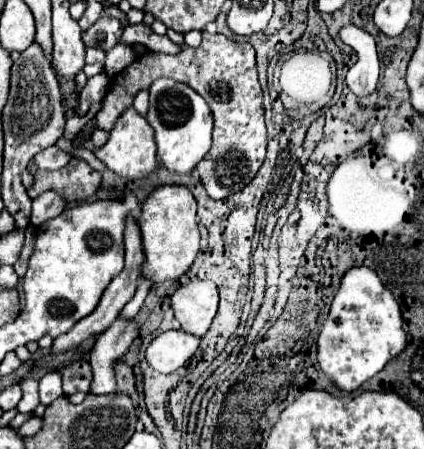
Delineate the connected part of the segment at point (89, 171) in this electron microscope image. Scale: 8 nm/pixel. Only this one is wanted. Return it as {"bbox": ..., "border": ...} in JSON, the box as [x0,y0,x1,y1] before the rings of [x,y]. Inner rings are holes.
{"bbox":[26,157,100,203],"border":[[[74,157],[66,167],[58,171],[38,169],[34,175],[34,183],[26,189],[26,193],[34,199],[44,191],[52,189],[66,197],[68,203],[76,203],[94,195],[100,189],[100,183],[100,173],[94,171],[86,161]]]}

